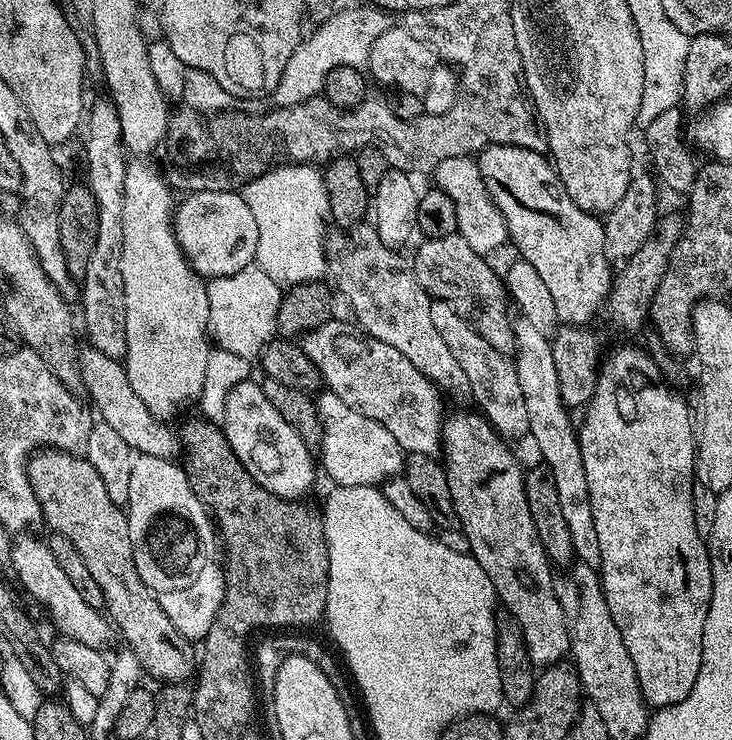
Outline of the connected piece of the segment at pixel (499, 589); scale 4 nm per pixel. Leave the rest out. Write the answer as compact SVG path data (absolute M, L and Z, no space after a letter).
M456 412L453 416L451 413L445 419L442 433L442 463L450 486L450 498L454 498L454 510L458 510L459 531L464 531L468 539L467 551L476 559L478 566L486 570L499 603L508 609L521 627L530 662L534 666L561 663L569 655L566 618L562 614L562 606L558 606L553 565L546 550L542 550L538 530L534 530L534 518L530 518L530 502L526 502L524 489L525 469L520 469L515 454L508 449L511 447L496 435L483 415L472 412Z

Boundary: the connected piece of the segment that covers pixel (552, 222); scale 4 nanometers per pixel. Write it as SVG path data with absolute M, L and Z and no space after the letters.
M492 144L479 153L478 163L482 180L490 190L490 198L494 198L508 227L509 241L513 245L516 243L516 248L520 251L517 252L519 259L530 262L530 266L538 270L542 282L546 282L560 320L568 326L591 325L592 315L599 308L601 311L605 307L614 279L613 265L604 253L603 223L593 213L583 212L574 206L570 194L566 194L566 186L562 186L560 176L545 153L526 150L513 144Z

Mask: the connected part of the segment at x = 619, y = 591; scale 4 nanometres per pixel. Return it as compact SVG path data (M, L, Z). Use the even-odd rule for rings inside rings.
M616 348L609 356L607 353L602 368L592 399L583 413L584 425L578 428L582 462L586 466L586 486L590 490L590 510L594 510L594 530L598 530L600 584L604 587L606 606L610 606L610 618L614 618L620 628L622 642L626 642L626 650L630 650L630 658L634 658L634 670L638 670L638 682L645 702L653 709L665 708L671 704L681 704L698 678L698 670L702 666L702 634L712 597L712 567L708 545L705 537L698 534L698 526L694 526L692 486L697 483L694 416L688 413L688 404L676 393L679 391L675 387L664 382L656 384L656 364L642 349Z

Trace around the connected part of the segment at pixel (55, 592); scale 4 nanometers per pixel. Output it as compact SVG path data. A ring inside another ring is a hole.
M20 534L12 541L12 562L10 570L20 579L20 584L48 611L61 637L77 640L91 648L103 649L104 643L114 636L114 628L107 615L101 609L90 606L82 598L82 594L66 578L62 566L50 554L47 543L43 539L35 540L32 534Z

